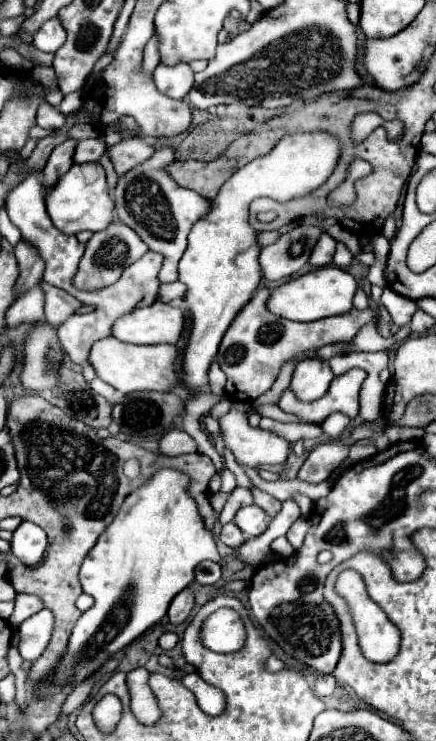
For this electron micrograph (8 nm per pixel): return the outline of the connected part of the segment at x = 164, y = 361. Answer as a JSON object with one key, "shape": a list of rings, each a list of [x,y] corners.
{"shape":[[[105,338],[93,344],[89,362],[93,364],[97,376],[111,384],[115,390],[123,394],[141,392],[141,390],[153,390],[153,392],[173,392],[181,388],[179,378],[179,348],[173,344],[157,344],[157,346],[137,346],[137,344],[125,344],[117,338]]]}

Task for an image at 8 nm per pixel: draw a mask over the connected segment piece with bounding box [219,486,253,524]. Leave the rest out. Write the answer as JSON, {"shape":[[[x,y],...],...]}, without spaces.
{"shape":[[[237,486],[237,488],[229,494],[229,498],[227,498],[227,502],[225,502],[223,510],[221,510],[219,522],[221,522],[221,524],[231,522],[233,516],[235,516],[235,512],[237,512],[241,506],[245,506],[245,504],[253,504],[253,494],[251,494],[249,488],[239,488],[239,486]]]}

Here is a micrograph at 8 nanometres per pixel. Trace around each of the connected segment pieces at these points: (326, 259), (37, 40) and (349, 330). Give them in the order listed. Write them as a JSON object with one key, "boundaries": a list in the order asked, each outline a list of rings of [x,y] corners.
{"boundaries":[[[[321,234],[313,252],[311,252],[311,258],[309,258],[309,264],[319,268],[319,266],[325,266],[333,260],[333,254],[335,254],[335,240],[329,236],[329,234]]],[[[57,18],[47,20],[39,32],[33,36],[33,44],[41,52],[51,52],[55,54],[63,44],[65,44],[65,28]]],[[[261,288],[255,292],[255,296],[249,300],[249,304],[239,312],[239,316],[229,326],[227,334],[223,336],[223,342],[217,352],[217,362],[221,370],[227,374],[227,396],[241,402],[253,402],[263,392],[267,392],[281,366],[305,350],[319,350],[333,342],[349,342],[355,338],[357,330],[375,320],[373,312],[349,312],[345,316],[333,316],[327,320],[317,320],[311,324],[299,324],[285,320],[281,316],[275,316],[267,310],[267,300],[271,296],[269,288]]]]}

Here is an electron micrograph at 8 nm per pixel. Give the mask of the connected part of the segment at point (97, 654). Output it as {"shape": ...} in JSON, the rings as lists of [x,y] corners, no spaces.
{"shape":[[[169,468],[155,472],[143,486],[139,486],[135,492],[131,492],[125,498],[115,520],[107,526],[107,530],[99,536],[97,544],[89,550],[89,554],[81,564],[79,580],[83,592],[95,598],[95,604],[87,612],[83,612],[81,618],[77,620],[69,636],[65,654],[61,656],[51,676],[47,678],[51,686],[67,686],[71,680],[73,684],[81,684],[83,680],[87,680],[87,676],[93,676],[111,656],[121,652],[145,630],[149,630],[151,626],[163,620],[173,596],[193,584],[195,566],[199,562],[213,560],[223,564],[211,532],[205,530],[203,518],[199,516],[193,498],[189,498],[187,486],[189,486],[189,478],[183,472],[175,472]]]}

